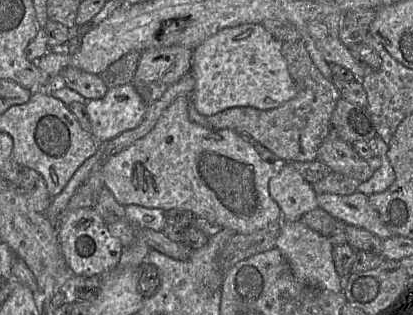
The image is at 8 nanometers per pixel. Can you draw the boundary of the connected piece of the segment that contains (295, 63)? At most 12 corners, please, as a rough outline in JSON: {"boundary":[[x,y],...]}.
{"boundary":[[287,20],[280,44],[297,95],[278,108],[232,107],[213,129],[248,134],[277,159],[307,162],[329,136],[340,92]]}

